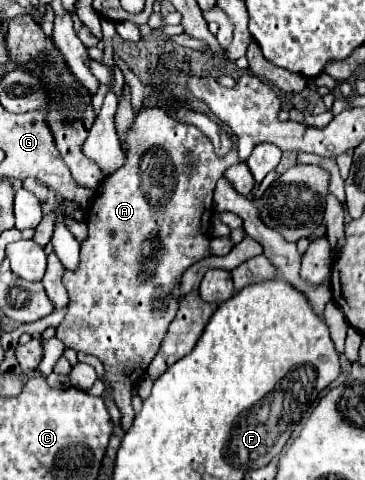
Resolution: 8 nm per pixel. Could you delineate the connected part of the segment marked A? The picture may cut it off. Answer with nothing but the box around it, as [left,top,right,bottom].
[57,106,239,432]

